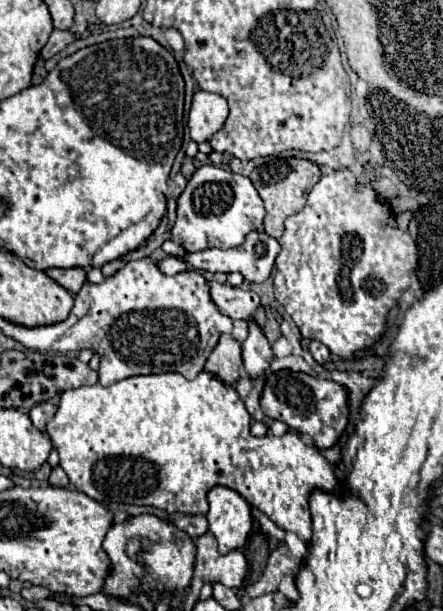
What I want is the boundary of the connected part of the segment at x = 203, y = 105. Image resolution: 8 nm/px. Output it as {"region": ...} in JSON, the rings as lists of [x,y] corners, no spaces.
{"region":[[[197,91],[193,95],[193,105],[187,119],[191,139],[197,143],[209,141],[225,125],[227,117],[229,107],[221,95],[209,91]]]}

